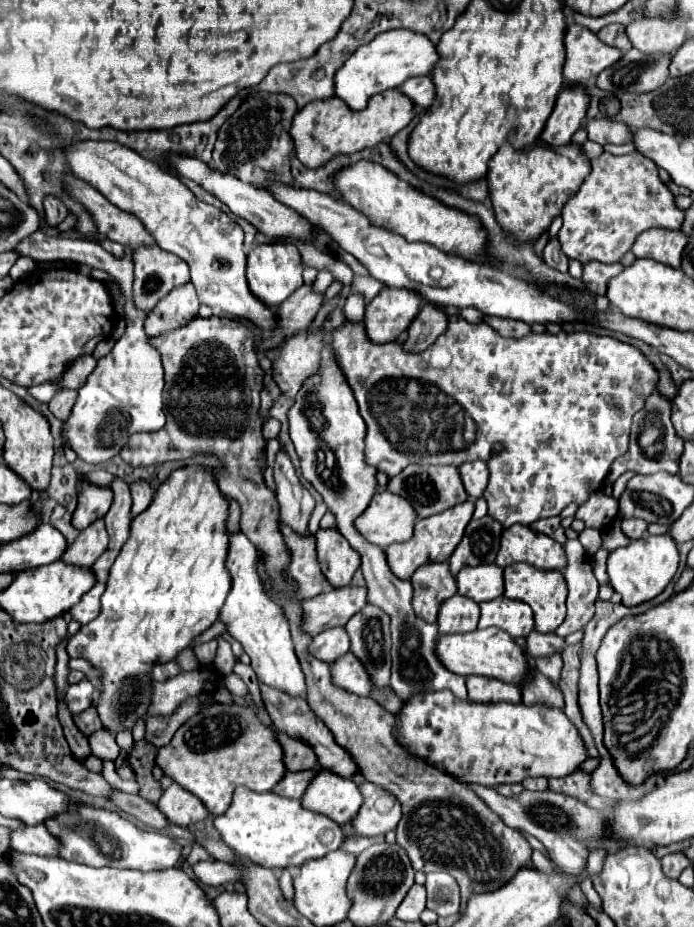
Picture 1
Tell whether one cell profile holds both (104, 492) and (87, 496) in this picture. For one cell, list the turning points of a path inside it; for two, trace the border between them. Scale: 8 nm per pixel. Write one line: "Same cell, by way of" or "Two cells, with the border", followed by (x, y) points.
Same cell, by way of (95, 495)

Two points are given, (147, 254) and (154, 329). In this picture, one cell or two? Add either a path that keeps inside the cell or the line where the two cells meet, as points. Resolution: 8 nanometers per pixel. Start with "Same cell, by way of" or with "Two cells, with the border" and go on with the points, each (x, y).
Two cells, with the border (148, 312), (157, 305), (157, 302), (162, 297), (170, 293), (172, 289), (191, 282)

